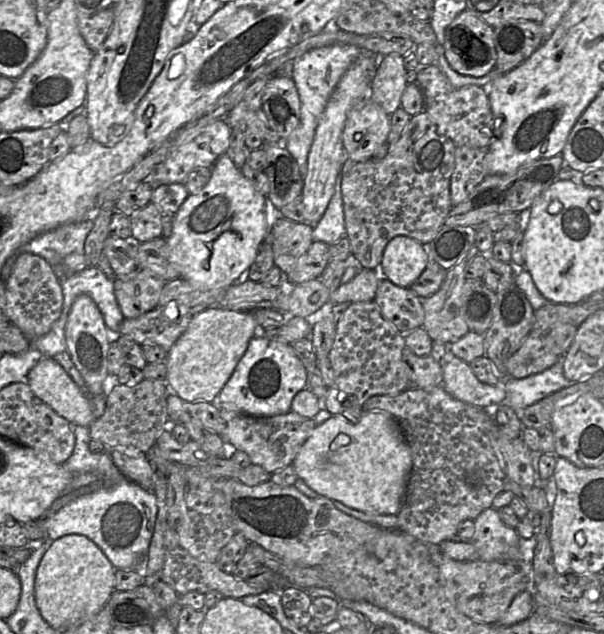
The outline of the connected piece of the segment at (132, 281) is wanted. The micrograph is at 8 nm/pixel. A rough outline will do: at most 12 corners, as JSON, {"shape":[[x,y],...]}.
{"shape":[[150,270],[114,280],[126,319],[153,310],[165,281]]}

